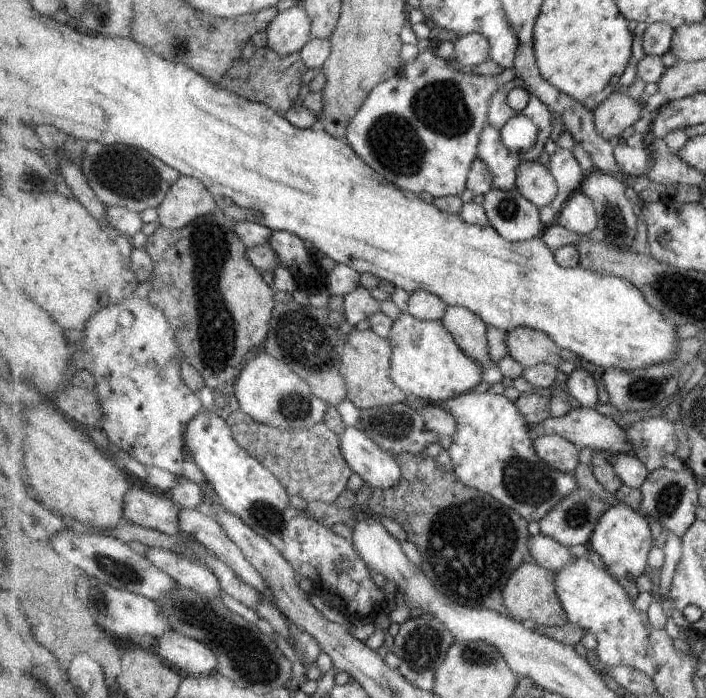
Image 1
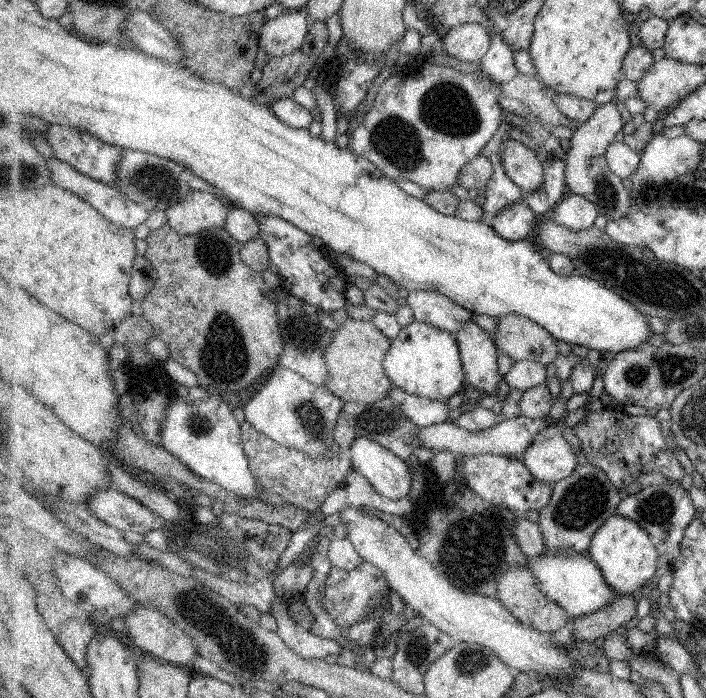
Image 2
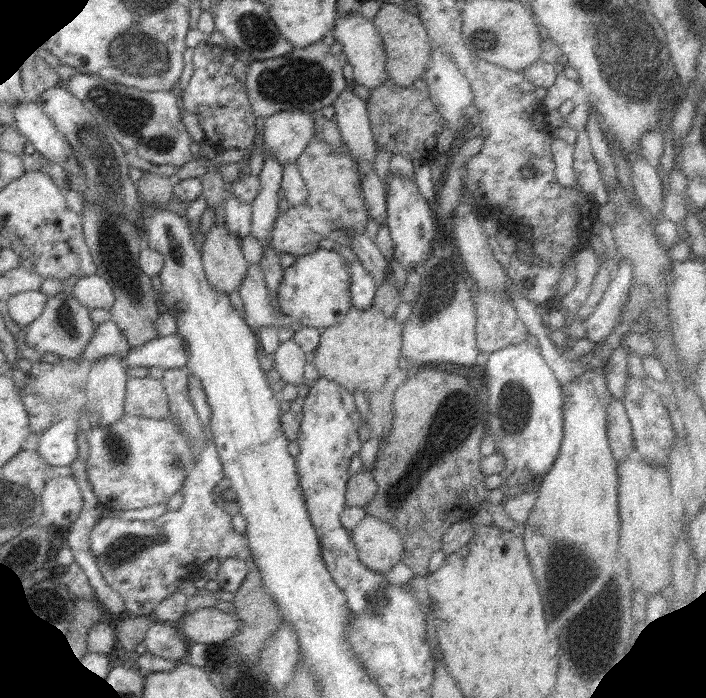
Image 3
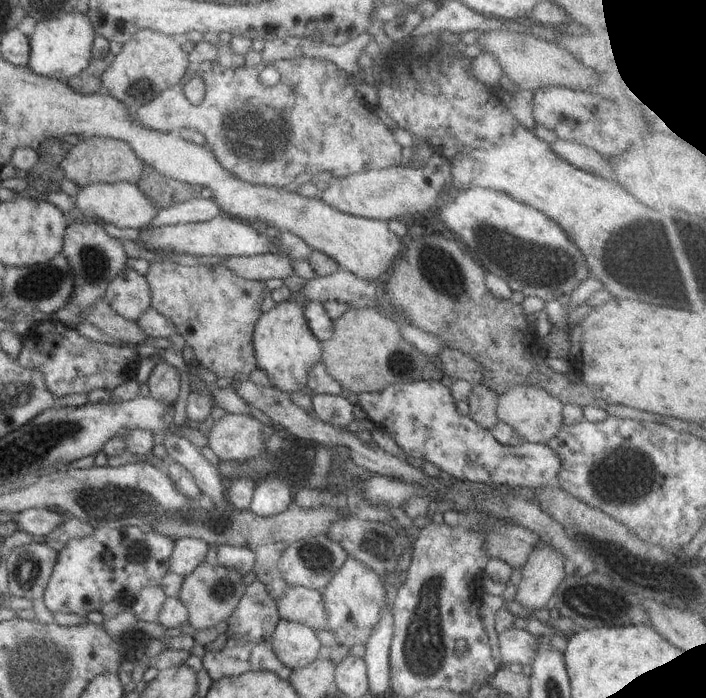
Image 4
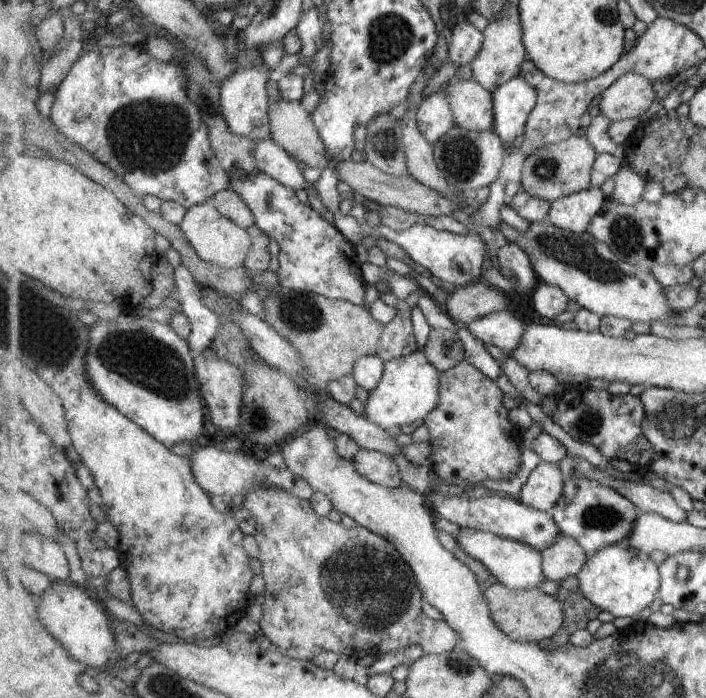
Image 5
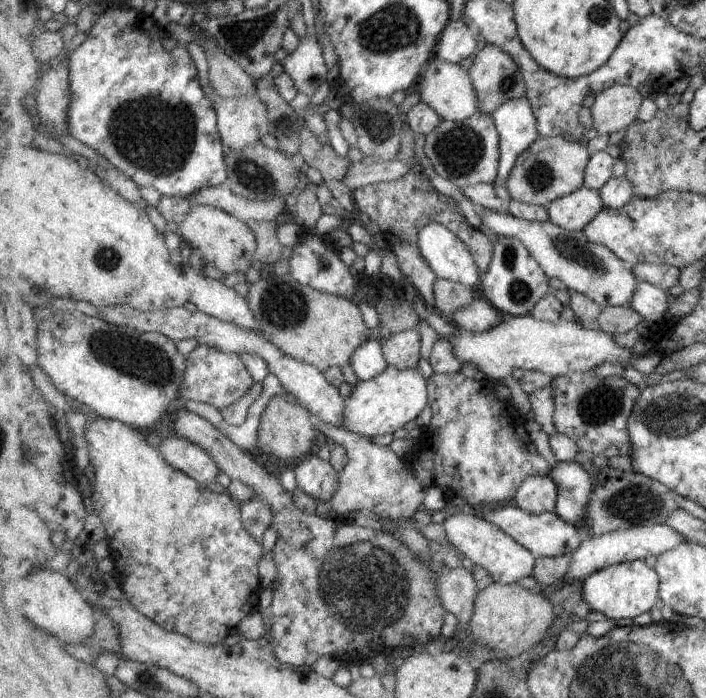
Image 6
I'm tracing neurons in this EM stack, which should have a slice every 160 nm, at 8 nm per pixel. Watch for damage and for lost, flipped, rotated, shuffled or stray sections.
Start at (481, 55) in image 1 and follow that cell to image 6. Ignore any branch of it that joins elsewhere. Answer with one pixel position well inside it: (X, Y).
(456, 43)

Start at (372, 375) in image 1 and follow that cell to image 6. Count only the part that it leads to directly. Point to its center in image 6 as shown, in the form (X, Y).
(326, 329)

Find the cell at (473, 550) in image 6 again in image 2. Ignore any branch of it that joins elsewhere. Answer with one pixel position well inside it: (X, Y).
(577, 583)

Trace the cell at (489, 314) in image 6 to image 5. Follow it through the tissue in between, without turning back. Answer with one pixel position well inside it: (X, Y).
(501, 329)

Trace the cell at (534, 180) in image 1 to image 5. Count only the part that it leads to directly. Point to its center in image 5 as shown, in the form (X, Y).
(474, 107)

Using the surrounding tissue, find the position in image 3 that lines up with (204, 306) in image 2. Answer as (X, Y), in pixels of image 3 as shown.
(433, 482)

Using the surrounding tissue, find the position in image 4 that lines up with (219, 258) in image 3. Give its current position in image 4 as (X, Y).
(211, 426)

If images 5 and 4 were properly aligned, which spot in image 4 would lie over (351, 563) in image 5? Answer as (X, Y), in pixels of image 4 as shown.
(282, 147)

